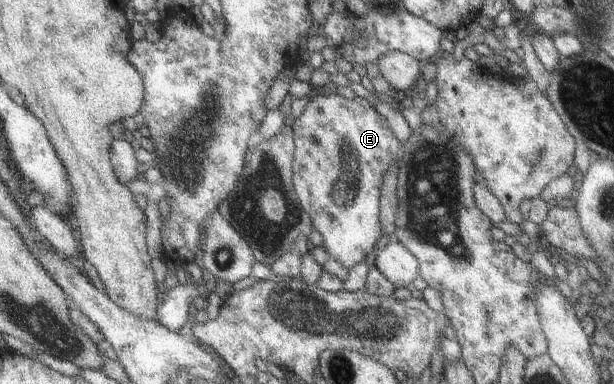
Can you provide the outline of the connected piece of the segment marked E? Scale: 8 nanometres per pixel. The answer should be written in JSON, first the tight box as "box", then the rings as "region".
{"box":[293,94,402,269],"region":[[[324,94],[324,96],[315,95],[311,103],[307,106],[305,112],[300,116],[300,118],[295,120],[293,124],[295,130],[295,138],[297,143],[297,154],[295,157],[295,168],[294,177],[295,190],[300,198],[303,208],[307,210],[308,214],[312,216],[315,222],[315,228],[324,237],[324,248],[326,252],[333,258],[336,262],[340,263],[344,268],[351,269],[354,264],[366,260],[367,256],[370,255],[376,243],[383,236],[382,226],[380,225],[379,218],[379,197],[381,196],[381,185],[384,172],[389,168],[393,161],[398,160],[400,155],[400,148],[402,143],[395,138],[393,133],[390,131],[389,127],[386,126],[386,120],[370,106],[369,102],[358,96],[349,100],[340,96],[339,94]]]}

